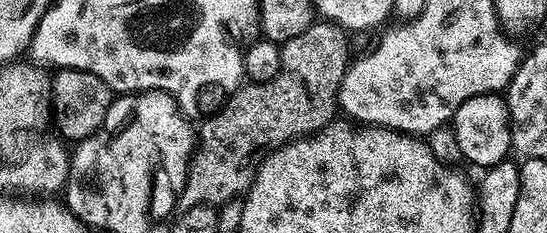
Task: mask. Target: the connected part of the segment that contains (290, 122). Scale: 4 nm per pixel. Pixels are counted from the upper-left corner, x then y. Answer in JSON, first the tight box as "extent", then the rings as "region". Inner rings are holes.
{"extent":[179,21,349,208],"region":[[[315,21],[299,37],[280,44],[281,68],[271,81],[250,83],[237,88],[202,127],[185,187],[179,196],[182,208],[200,203],[220,205],[244,196],[253,184],[257,164],[277,148],[302,135],[312,135],[334,122],[338,114],[337,94],[349,68],[349,39],[338,23]]]}

